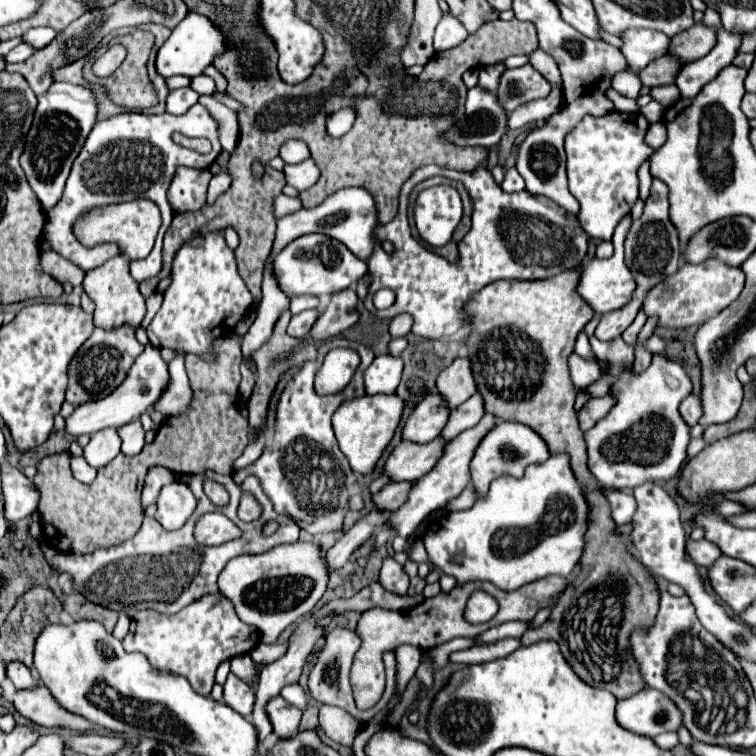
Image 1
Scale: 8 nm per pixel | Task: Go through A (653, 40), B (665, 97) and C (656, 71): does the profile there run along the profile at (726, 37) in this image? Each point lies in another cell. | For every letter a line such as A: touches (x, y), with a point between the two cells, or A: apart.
A: apart
B: touches (678, 89)
C: touches (676, 73)

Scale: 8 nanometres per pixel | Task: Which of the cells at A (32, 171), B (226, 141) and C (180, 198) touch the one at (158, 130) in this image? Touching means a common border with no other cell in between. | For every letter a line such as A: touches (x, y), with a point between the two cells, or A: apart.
A: touches (71, 167)
B: touches (214, 121)
C: touches (171, 181)

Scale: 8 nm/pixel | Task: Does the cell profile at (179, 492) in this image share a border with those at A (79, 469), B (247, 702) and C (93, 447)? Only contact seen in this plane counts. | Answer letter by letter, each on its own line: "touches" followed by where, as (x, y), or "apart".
A: apart
B: apart
C: apart

